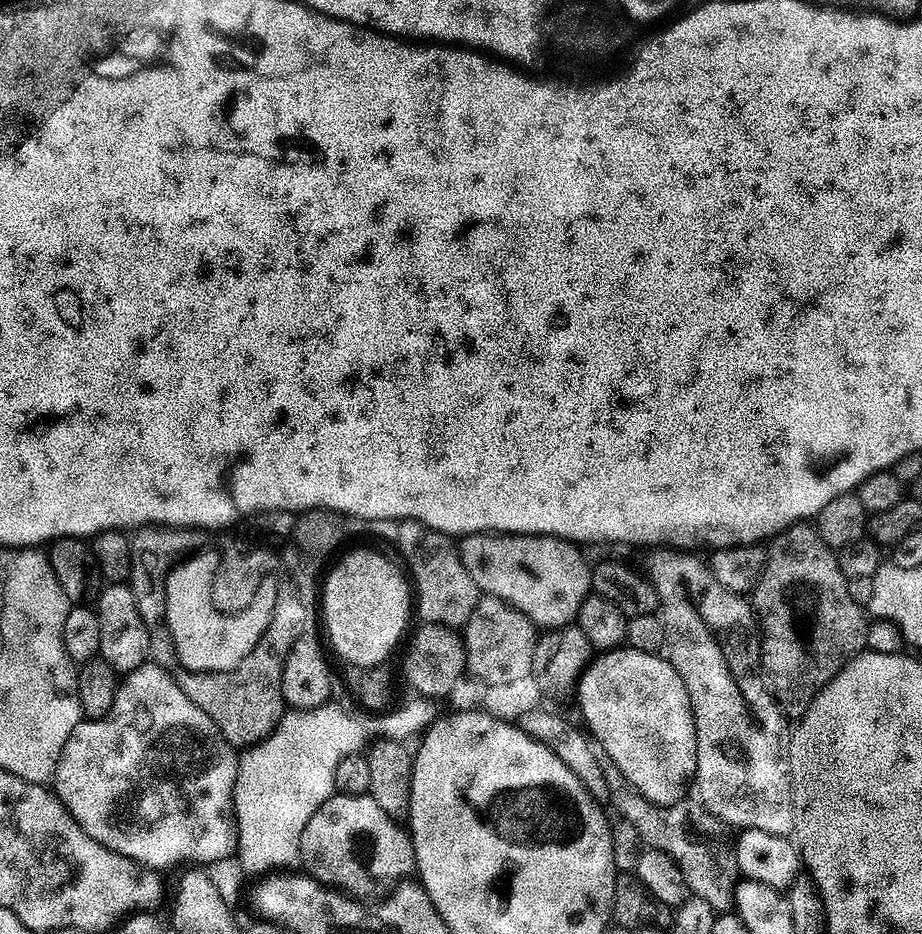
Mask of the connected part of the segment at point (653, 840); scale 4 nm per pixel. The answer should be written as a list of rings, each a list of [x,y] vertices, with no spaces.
[[[593,742],[590,750],[598,757],[598,763],[606,773],[606,782],[610,785],[610,804],[616,807],[615,815],[630,822],[630,826],[638,830],[648,848],[662,850],[662,854],[670,854],[670,858],[678,862],[678,870],[682,870],[682,878],[686,878],[686,886],[691,895],[702,898],[702,902],[710,902],[717,914],[727,913],[733,907],[734,891],[738,883],[736,846],[729,825],[710,814],[710,810],[706,810],[696,798],[685,798],[677,804],[650,802],[628,783],[622,770],[614,766],[610,754],[606,754],[600,744]]]

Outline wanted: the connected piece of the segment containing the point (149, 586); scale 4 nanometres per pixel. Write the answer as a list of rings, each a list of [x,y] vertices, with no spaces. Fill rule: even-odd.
[[[145,526],[135,529],[130,536],[132,542],[132,574],[130,587],[138,602],[138,610],[146,622],[146,630],[150,638],[150,656],[157,664],[174,675],[174,670],[167,666],[172,662],[172,646],[164,630],[158,626],[156,616],[162,612],[162,596],[160,596],[160,572],[166,564],[182,550],[200,542],[200,534],[194,534],[194,528],[172,528],[169,526]]]

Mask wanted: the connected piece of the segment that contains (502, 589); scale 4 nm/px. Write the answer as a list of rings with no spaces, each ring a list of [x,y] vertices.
[[[475,532],[459,537],[462,566],[481,593],[497,596],[529,616],[537,629],[561,628],[575,621],[582,602],[592,592],[592,570],[579,547],[557,536],[521,536]]]

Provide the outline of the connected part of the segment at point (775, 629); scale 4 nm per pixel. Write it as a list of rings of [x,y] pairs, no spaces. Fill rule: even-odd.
[[[801,522],[791,524],[785,532],[780,532],[777,536],[772,537],[770,543],[767,545],[766,551],[768,557],[764,563],[760,581],[757,582],[756,587],[750,593],[750,603],[754,609],[754,615],[760,629],[760,666],[763,675],[766,677],[767,687],[779,705],[780,711],[784,713],[785,717],[799,718],[804,715],[812,699],[848,665],[848,661],[865,651],[866,630],[868,629],[870,620],[862,605],[854,602],[854,598],[850,598],[850,590],[848,589],[849,581],[842,574],[837,553],[830,546],[826,546],[826,542],[822,542],[822,538],[811,523]]]

